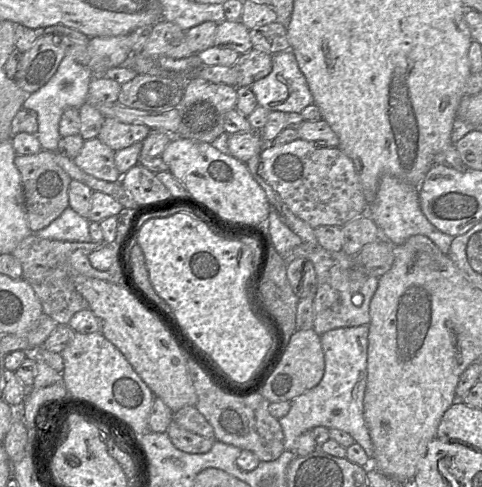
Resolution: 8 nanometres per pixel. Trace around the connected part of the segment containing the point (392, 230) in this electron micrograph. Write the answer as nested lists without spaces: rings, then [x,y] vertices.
[[[391,175],[381,177],[376,196],[368,206],[368,214],[380,230],[381,236],[392,245],[404,243],[414,235],[429,238],[443,253],[448,255],[454,237],[439,231],[421,211],[418,190],[410,183]]]

